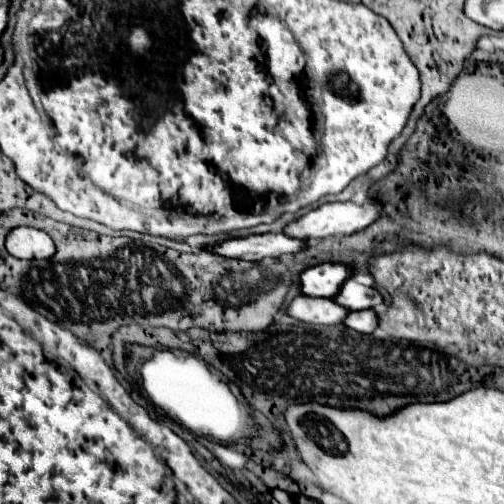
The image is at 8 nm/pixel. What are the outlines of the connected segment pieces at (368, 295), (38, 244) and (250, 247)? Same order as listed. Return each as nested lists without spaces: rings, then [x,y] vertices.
[[[349,278],[339,294],[335,296],[335,300],[339,304],[343,304],[345,308],[349,310],[367,310],[367,308],[377,308],[381,306],[385,300],[381,296],[381,292],[377,288],[371,288],[371,286],[363,286],[359,282],[355,282],[353,278]]]
[[[29,226],[13,228],[5,240],[5,246],[9,254],[23,260],[33,260],[33,258],[43,260],[55,254],[55,244],[51,236],[39,228],[29,228]]]
[[[283,232],[279,234],[257,234],[247,238],[233,238],[219,244],[219,248],[209,248],[215,254],[227,258],[241,258],[251,262],[261,262],[265,258],[279,258],[281,254],[295,254],[307,248],[307,240],[291,238]]]

